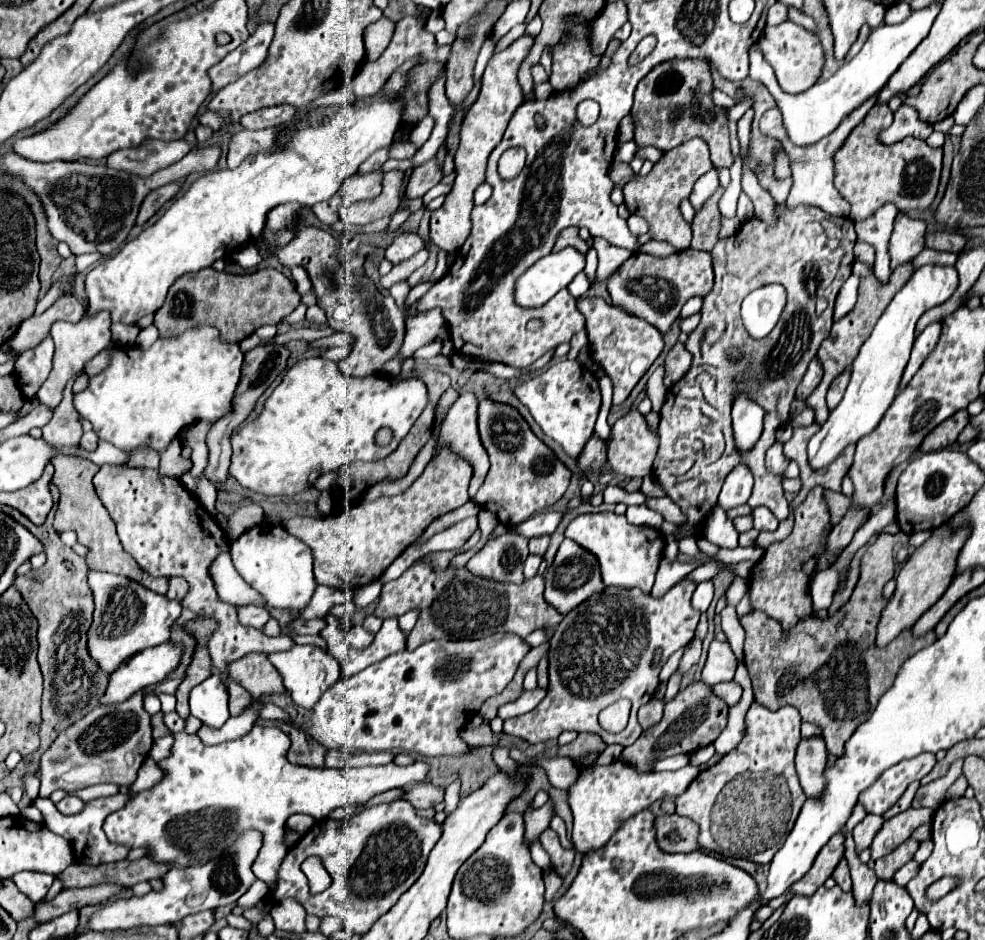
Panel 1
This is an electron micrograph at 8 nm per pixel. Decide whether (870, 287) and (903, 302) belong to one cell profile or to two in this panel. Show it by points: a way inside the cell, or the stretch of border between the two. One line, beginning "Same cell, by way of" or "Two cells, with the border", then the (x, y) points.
Two cells, with the border (851, 366), (854, 359), (858, 356), (860, 347), (872, 334), (878, 319), (886, 310), (886, 307), (888, 307), (889, 302), (904, 287), (915, 271)

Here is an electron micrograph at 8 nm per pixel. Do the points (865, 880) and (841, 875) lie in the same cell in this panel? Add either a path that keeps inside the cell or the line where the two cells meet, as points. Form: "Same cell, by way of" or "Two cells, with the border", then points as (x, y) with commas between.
Two cells, with the border (844, 858), (845, 860), (848, 860), (848, 865), (850, 868), (851, 878), (853, 881), (852, 892)

